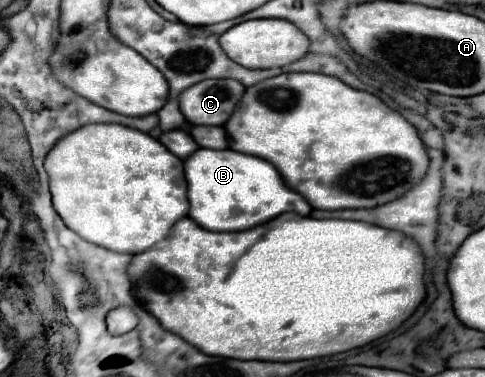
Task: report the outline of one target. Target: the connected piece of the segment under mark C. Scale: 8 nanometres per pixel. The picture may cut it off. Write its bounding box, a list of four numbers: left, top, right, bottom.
[180,80,244,126]

